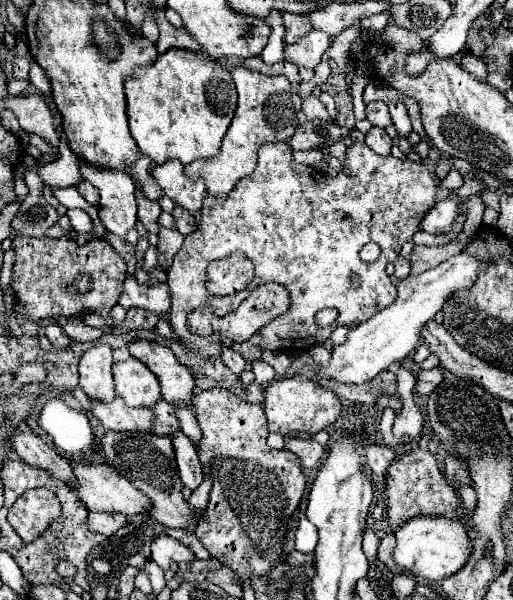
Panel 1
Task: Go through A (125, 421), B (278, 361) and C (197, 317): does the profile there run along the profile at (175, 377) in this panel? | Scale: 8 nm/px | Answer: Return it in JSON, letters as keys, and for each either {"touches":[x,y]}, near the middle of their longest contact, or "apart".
{"A":"apart","B":"apart","C":"apart"}

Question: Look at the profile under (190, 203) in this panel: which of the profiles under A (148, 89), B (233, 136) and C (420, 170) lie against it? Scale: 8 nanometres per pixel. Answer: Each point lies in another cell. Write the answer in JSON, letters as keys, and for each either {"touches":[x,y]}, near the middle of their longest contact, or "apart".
{"A":{"touches":[170,160]},"B":{"touches":[196,178]},"C":{"touches":[202,201]}}

